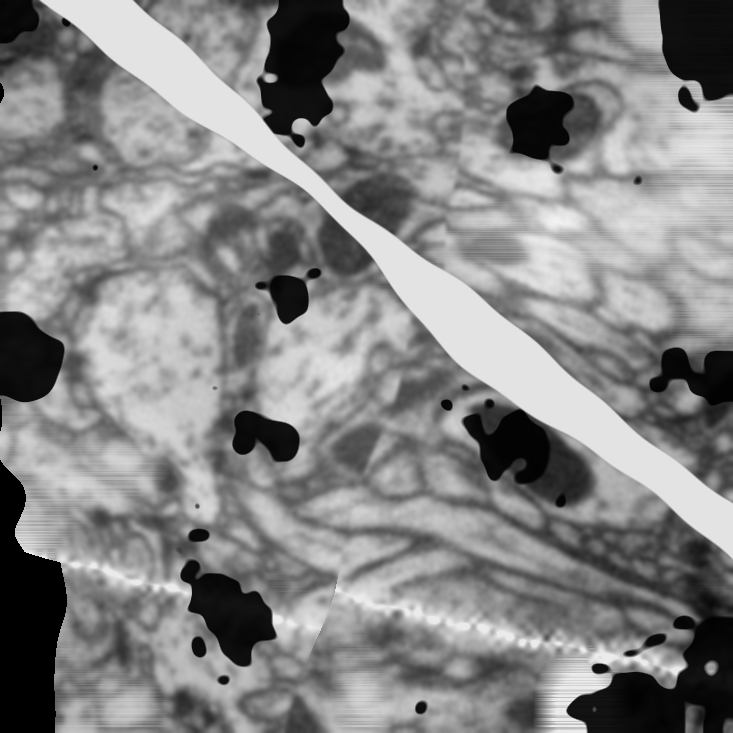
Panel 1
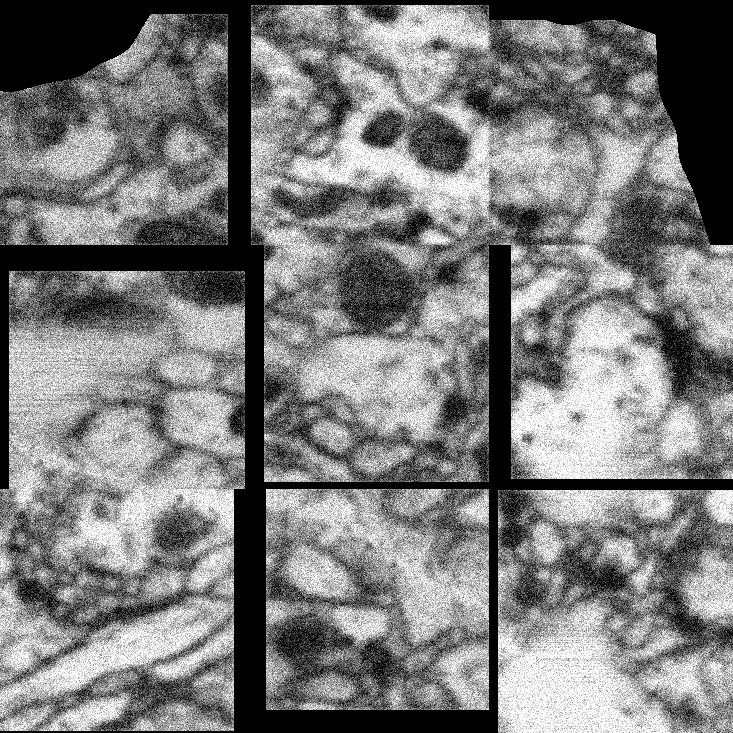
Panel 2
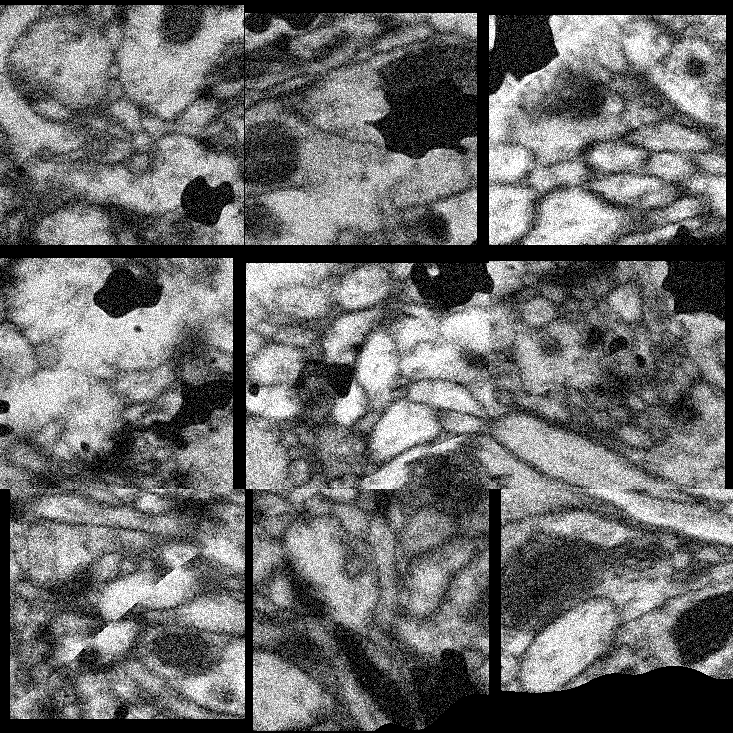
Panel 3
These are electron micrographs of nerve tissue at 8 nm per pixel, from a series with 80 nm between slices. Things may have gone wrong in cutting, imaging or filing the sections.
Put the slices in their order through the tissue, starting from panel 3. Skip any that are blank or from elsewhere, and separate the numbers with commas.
3, 2, 1

